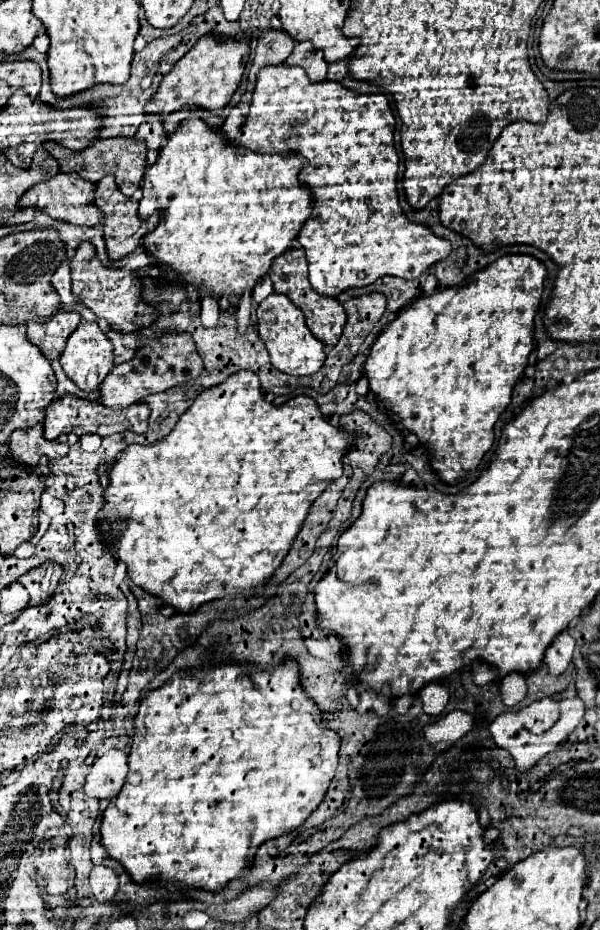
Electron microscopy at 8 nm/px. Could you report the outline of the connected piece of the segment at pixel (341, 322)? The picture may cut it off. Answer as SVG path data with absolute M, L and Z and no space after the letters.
M288 249L284 255L276 257L268 275L274 283L274 291L286 295L298 309L302 309L302 313L306 317L306 327L312 331L312 335L318 341L322 341L324 345L336 345L342 335L342 329L346 325L344 307L332 297L320 297L314 293L314 289L308 281L308 261L304 257L304 251L302 249Z

